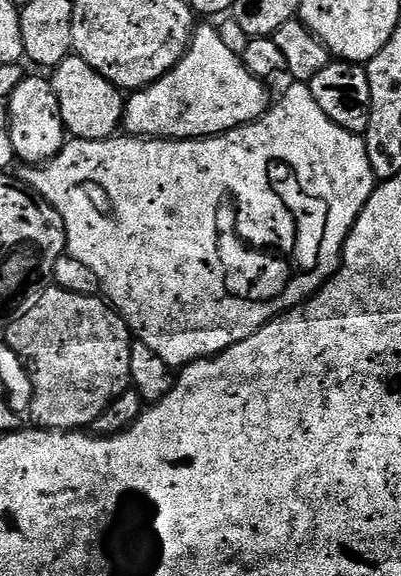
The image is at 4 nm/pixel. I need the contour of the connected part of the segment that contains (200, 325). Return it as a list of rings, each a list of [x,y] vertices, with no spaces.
[[[293,83],[290,89],[281,97],[281,102],[274,104],[268,113],[257,121],[252,121],[250,125],[240,125],[237,129],[233,129],[229,133],[220,133],[218,137],[202,137],[191,141],[175,141],[172,139],[150,139],[147,137],[135,137],[132,135],[114,135],[105,141],[88,141],[87,139],[69,139],[66,140],[65,146],[59,151],[59,155],[55,155],[44,165],[26,168],[24,171],[24,184],[41,200],[46,201],[51,207],[55,207],[55,211],[61,213],[61,218],[65,224],[65,247],[68,256],[79,259],[79,263],[84,263],[86,267],[91,267],[91,271],[95,271],[95,279],[99,279],[101,284],[101,293],[104,300],[112,305],[114,309],[120,313],[121,317],[129,324],[130,334],[136,340],[143,342],[147,347],[151,347],[151,351],[155,351],[155,355],[159,355],[159,359],[163,359],[163,363],[174,367],[184,367],[198,361],[204,357],[214,357],[217,353],[229,349],[235,343],[239,343],[243,339],[247,339],[251,335],[255,335],[255,331],[262,329],[268,321],[272,321],[274,317],[280,317],[282,313],[289,312],[295,306],[303,301],[308,301],[330,277],[336,273],[338,267],[341,266],[341,253],[345,249],[345,242],[349,239],[349,232],[355,227],[355,223],[359,219],[359,215],[363,211],[363,207],[367,203],[367,199],[371,199],[375,188],[375,178],[373,168],[371,167],[371,159],[367,159],[367,147],[365,146],[364,136],[347,131],[343,127],[339,127],[335,123],[331,123],[331,119],[327,119],[327,115],[323,115],[323,107],[319,107],[319,103],[315,103],[315,99],[311,95],[308,84]]]

